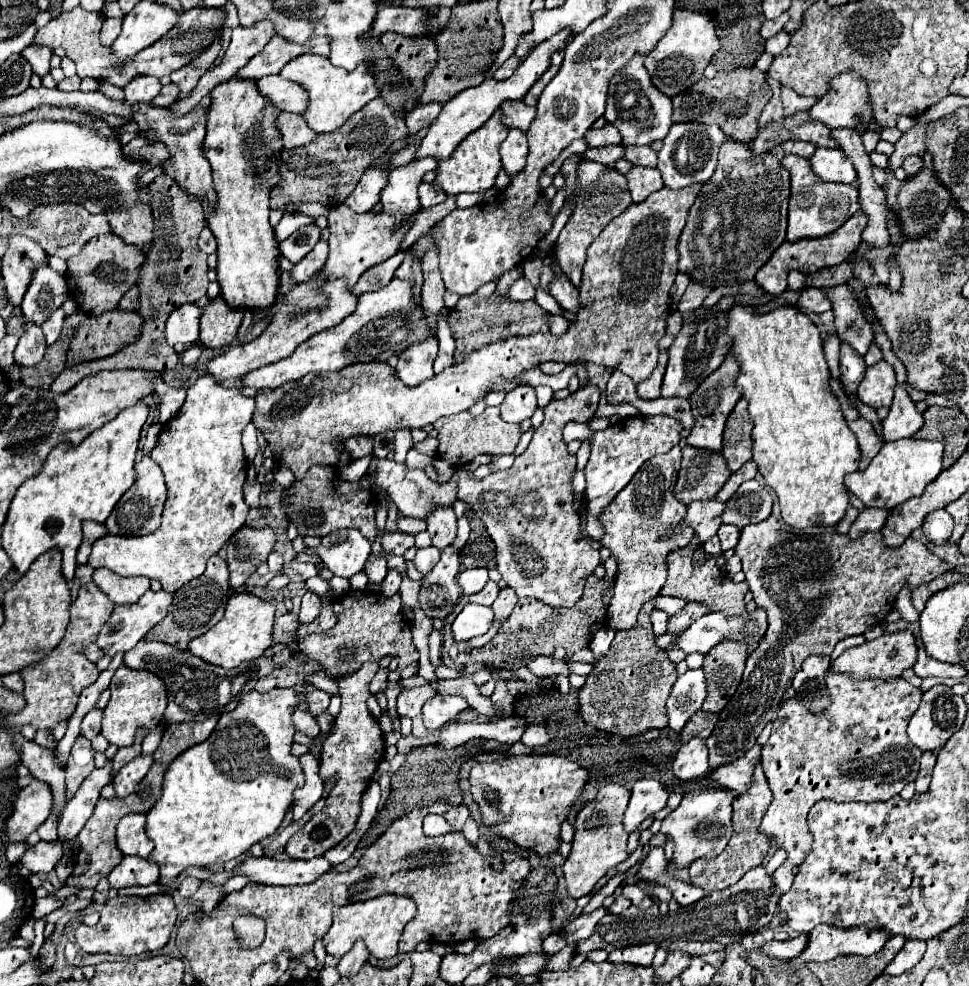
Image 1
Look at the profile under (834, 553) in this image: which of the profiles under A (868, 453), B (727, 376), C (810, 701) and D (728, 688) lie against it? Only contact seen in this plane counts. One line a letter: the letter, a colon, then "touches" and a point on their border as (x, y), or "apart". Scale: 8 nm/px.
A: apart
B: apart
C: touches (802, 663)
D: touches (736, 687)

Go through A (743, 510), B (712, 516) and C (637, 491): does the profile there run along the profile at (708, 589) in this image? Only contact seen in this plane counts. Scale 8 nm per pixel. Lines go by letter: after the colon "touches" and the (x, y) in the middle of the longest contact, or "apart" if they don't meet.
A: apart
B: touches (697, 538)
C: touches (666, 562)

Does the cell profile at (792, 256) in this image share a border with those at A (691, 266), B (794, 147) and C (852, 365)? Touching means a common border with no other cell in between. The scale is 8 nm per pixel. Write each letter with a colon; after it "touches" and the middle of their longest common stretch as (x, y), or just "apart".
A: touches (767, 260)
B: apart
C: apart

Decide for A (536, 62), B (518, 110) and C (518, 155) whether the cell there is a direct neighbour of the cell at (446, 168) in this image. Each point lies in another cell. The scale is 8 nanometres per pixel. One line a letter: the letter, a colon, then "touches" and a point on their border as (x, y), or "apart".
A: touches (466, 136)
B: touches (501, 120)
C: touches (499, 148)

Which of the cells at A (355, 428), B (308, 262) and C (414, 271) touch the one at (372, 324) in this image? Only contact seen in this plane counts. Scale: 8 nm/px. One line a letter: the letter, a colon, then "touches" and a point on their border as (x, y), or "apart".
A: touches (322, 371)
B: apart
C: touches (412, 282)

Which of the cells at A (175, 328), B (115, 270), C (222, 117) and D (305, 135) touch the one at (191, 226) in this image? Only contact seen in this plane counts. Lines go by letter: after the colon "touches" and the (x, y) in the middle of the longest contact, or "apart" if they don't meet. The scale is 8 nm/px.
A: touches (166, 321)
B: touches (139, 266)
C: touches (203, 213)
D: apart

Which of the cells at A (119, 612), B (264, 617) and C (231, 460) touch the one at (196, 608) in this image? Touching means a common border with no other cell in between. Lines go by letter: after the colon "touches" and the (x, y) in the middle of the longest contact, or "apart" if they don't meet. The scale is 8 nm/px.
A: touches (163, 618)
B: touches (212, 625)
C: touches (196, 576)

